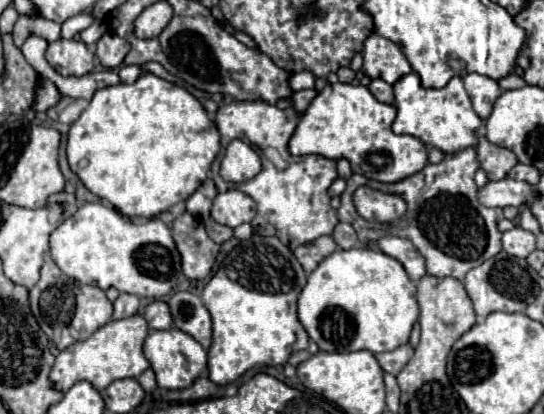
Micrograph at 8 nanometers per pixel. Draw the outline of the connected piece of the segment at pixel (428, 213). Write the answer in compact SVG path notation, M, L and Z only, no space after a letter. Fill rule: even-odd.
M466 149L456 155L446 155L438 165L428 163L420 173L392 185L370 181L354 173L346 181L348 183L346 191L340 195L342 205L338 209L338 219L350 223L356 229L360 243L368 243L386 233L406 237L416 245L416 249L426 259L428 275L454 277L458 281L464 281L466 273L482 263L482 255L486 247L490 247L490 239L498 239L498 247L500 247L500 235L502 235L496 227L498 219L502 217L502 209L484 207L476 199L478 187L474 183L474 173L478 169L480 165L478 165L476 149ZM362 185L378 189L382 193L394 193L402 197L408 203L406 215L394 223L370 223L362 219L354 205L354 191Z

